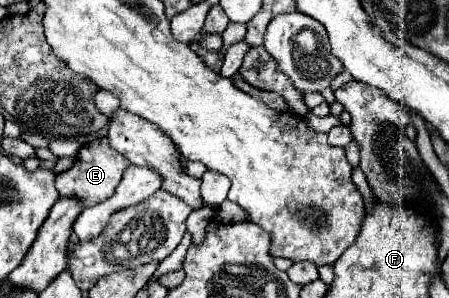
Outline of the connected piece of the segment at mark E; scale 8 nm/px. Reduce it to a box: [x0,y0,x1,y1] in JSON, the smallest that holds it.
[55,137,129,207]

